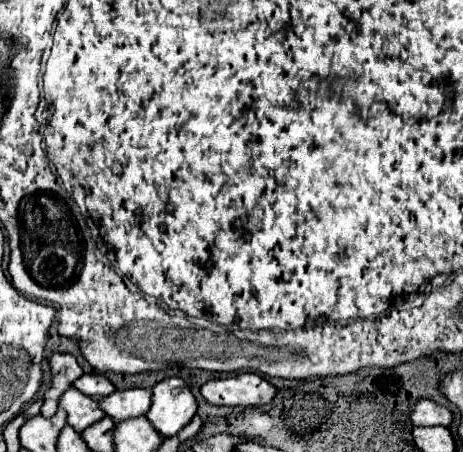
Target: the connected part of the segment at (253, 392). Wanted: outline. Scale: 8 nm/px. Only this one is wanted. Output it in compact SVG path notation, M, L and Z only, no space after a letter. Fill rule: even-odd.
M238 374L208 380L200 386L200 394L216 406L264 406L272 402L276 388L258 374Z

